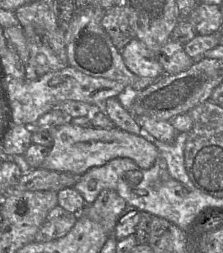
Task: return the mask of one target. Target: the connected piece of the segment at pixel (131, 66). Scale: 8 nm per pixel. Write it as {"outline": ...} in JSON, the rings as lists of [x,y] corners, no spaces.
{"outline":[[[133,38],[122,50],[126,67],[139,77],[158,79],[164,74],[156,56],[137,38]]]}

